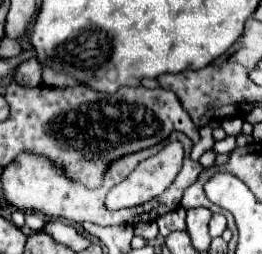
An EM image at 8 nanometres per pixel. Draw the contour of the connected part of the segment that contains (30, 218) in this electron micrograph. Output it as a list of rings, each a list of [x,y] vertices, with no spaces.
[[[34,211],[25,212],[26,225],[32,231],[39,231],[43,228],[45,221],[43,215]]]

